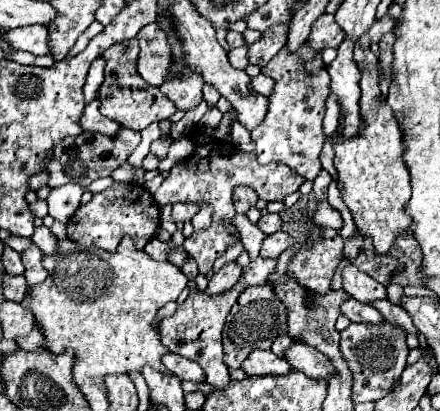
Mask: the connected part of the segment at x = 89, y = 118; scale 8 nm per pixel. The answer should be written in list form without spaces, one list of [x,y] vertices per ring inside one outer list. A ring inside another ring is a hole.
[[[98,100],[90,102],[90,104],[84,108],[84,114],[82,114],[82,118],[80,118],[80,126],[82,126],[82,130],[86,130],[86,132],[100,132],[100,134],[110,136],[110,138],[116,136],[118,130],[122,128],[118,122],[112,122],[112,120],[104,118],[104,116],[100,114],[100,110],[98,110]]]

